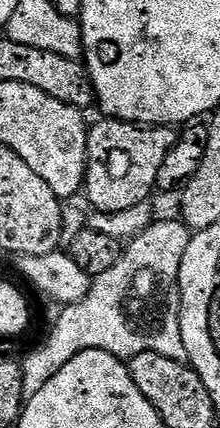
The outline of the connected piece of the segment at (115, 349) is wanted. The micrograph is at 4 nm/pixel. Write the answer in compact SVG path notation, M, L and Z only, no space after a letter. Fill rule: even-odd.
M183 220L156 221L126 245L118 263L94 278L92 290L83 301L59 310L60 318L52 334L28 358L23 358L25 394L38 392L54 375L58 375L58 371L62 371L62 367L66 367L66 363L70 363L70 359L74 359L74 355L87 349L101 349L121 359L157 353L187 362L188 352L180 322L180 268L192 235L193 230ZM140 273L148 277L144 290L138 277Z

